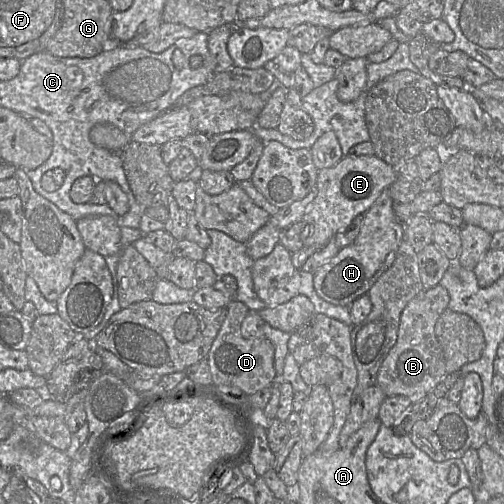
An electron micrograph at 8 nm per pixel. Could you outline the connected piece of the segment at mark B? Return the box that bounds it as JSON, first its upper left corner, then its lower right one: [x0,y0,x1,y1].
[377,284,449,404]

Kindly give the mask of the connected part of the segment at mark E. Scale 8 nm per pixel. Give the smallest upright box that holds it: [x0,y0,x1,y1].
[303,155,398,247]

